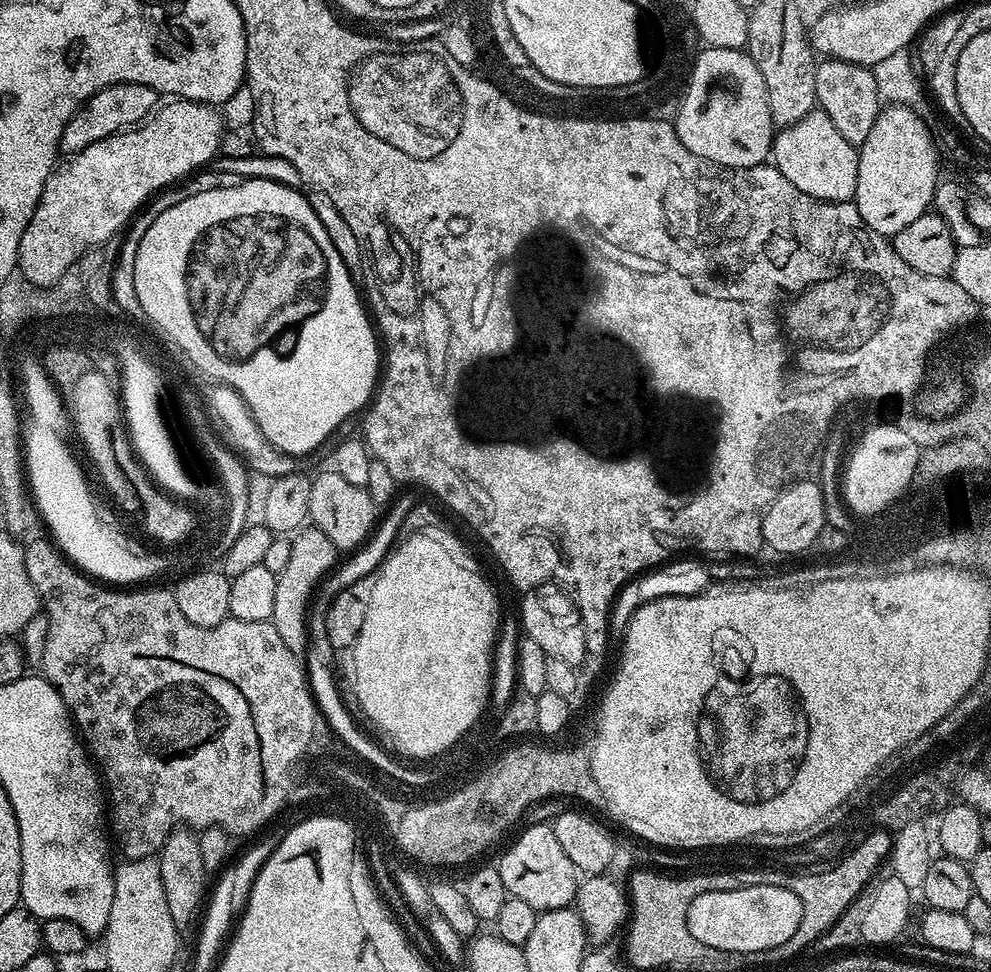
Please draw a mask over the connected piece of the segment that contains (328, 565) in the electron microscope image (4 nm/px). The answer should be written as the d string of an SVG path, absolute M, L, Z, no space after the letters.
M315 526L297 531L294 539L296 541L288 548L288 561L285 562L284 569L279 569L276 578L274 614L270 623L274 626L274 630L278 630L282 642L286 642L288 649L295 656L303 657L308 650L310 605L321 581L332 572L337 563L338 550L334 542L330 542L330 538L326 538L326 534L322 534L322 530L318 530Z

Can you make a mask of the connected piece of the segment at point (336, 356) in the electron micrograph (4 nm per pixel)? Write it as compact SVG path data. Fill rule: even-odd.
M244 178L238 186L206 190L178 202L178 206L170 206L170 210L162 210L162 214L158 214L154 222L150 222L150 230L146 230L142 242L138 242L136 255L136 296L146 305L150 315L164 328L169 328L174 340L187 346L188 353L194 354L194 358L202 362L202 366L209 368L218 382L224 378L229 379L229 389L236 384L231 391L248 403L247 411L256 420L266 440L283 453L297 458L304 458L307 452L314 451L322 442L324 444L331 432L348 416L356 416L373 399L374 389L378 384L382 352L378 347L373 321L362 303L358 288L356 293L352 280L353 273L348 271L342 258L338 258L338 250L334 250L330 234L322 230L322 222L318 222L318 214L314 214L314 210L308 205L307 195L273 180Z

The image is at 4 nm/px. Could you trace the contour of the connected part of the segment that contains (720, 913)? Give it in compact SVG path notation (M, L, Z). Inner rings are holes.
M746 884L742 889L704 893L690 902L688 929L698 942L715 950L750 952L770 950L789 941L802 921L802 902L778 885Z

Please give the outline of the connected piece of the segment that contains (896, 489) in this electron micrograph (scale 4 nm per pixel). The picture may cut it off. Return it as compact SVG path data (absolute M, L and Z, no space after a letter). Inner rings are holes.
M877 422L864 433L861 431L847 453L842 469L844 503L852 503L854 510L860 512L872 512L878 505L889 503L892 496L900 493L900 488L908 485L915 458L916 448L912 448L912 440L908 440L904 432L896 432L896 428L888 428L884 422Z

